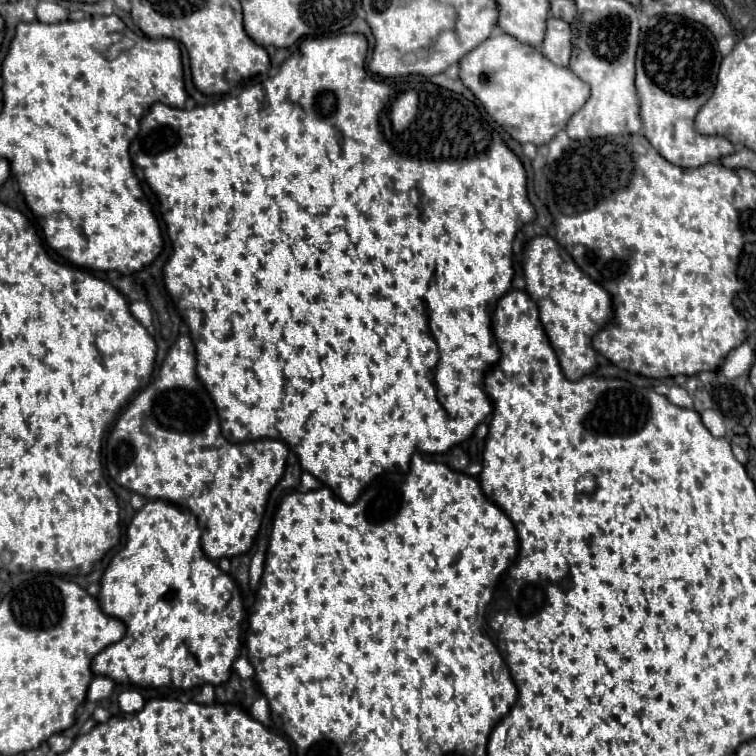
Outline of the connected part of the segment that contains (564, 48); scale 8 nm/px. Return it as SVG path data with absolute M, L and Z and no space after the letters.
M549 18L547 20L547 34L541 46L541 52L557 66L567 66L571 58L571 26L561 18Z

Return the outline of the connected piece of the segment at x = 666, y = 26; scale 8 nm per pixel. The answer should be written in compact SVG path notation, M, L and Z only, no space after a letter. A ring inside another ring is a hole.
M659 14L649 18L649 22L641 28L641 44L637 52L637 92L639 92L639 114L645 128L645 138L653 144L653 148L671 164L683 168L697 168L709 162L717 162L723 156L735 152L735 146L721 136L703 136L695 130L697 110L711 98L713 86L717 84L717 70L721 64L721 52L717 50L715 36L699 22L687 20L675 14Z

